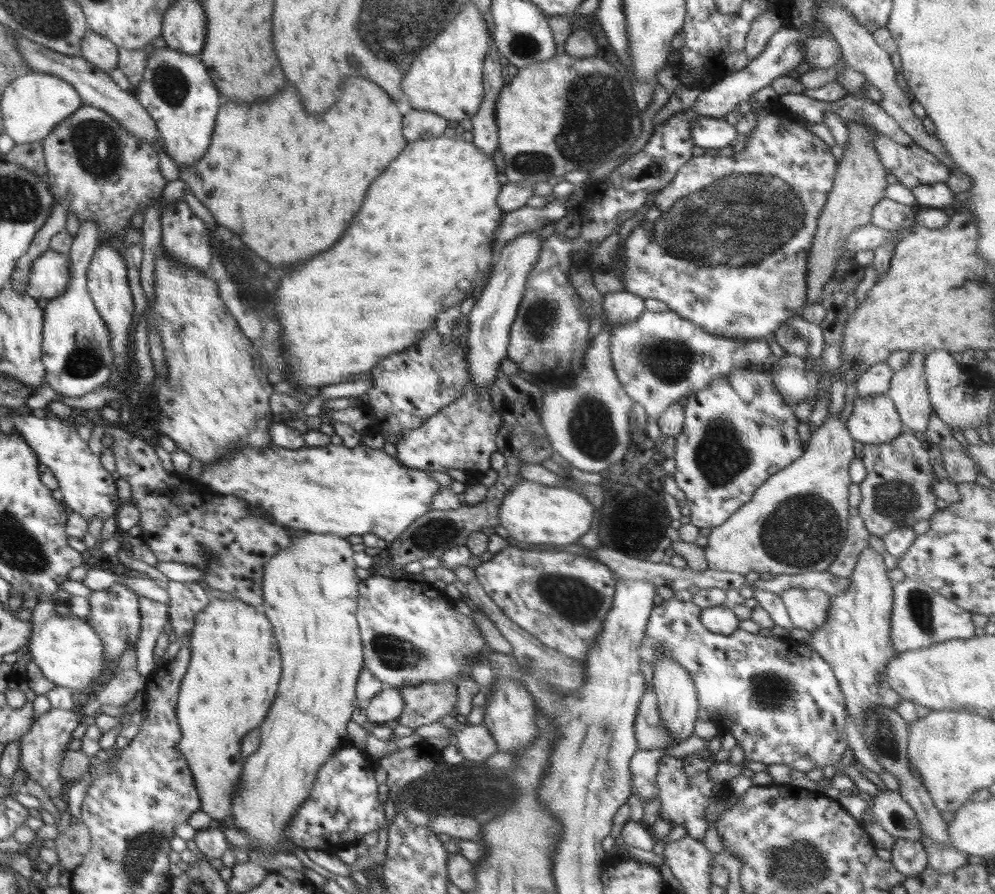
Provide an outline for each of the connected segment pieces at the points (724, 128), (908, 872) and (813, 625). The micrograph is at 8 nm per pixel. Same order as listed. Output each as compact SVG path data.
M700 115L690 121L690 134L692 141L697 147L704 149L726 149L736 142L737 132L722 117Z
M896 839L890 854L896 870L910 878L922 873L927 866L928 856L919 840Z
M789 588L780 595L795 628L814 632L828 616L832 595L820 589Z

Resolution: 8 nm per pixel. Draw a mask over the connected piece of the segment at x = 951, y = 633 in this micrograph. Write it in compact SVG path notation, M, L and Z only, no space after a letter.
M910 579L894 583L895 604L890 615L889 644L894 651L902 653L908 650L919 650L934 644L954 639L975 637L972 613L948 598L938 594L930 586Z

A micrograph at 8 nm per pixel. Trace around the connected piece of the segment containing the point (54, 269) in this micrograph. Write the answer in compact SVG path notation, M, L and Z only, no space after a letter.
M46 250L31 266L29 284L24 294L32 298L48 300L60 297L72 280L71 258L68 255Z

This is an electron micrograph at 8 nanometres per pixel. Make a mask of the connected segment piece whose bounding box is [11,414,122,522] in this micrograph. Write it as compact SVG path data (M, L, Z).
M11 416L14 418L14 430L18 431L28 445L36 450L39 462L48 467L56 475L59 481L59 489L62 492L63 503L76 514L80 514L84 520L100 518L102 522L110 518L122 506L122 501L116 494L116 480L112 478L101 463L99 457L92 454L88 443L84 441L76 427L68 421L57 417L38 418L28 416Z

